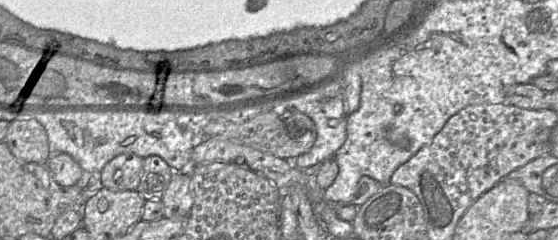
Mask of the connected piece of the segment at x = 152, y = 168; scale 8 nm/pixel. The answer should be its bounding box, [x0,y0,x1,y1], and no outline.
[137,156,175,200]

